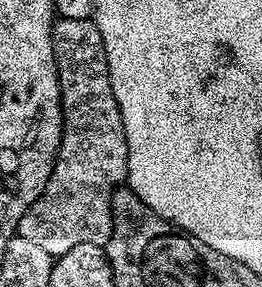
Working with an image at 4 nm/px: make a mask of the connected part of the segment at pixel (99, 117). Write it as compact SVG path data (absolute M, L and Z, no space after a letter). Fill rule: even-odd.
M57 18L56 22L52 24L52 40L54 41L54 61L58 65L58 77L60 78L60 104L64 110L64 132L60 138L60 148L56 154L56 164L54 169L50 173L50 181L46 181L46 189L42 189L42 193L38 197L38 201L34 201L34 205L30 205L30 209L22 217L22 221L18 225L16 234L26 237L31 243L36 243L41 249L46 249L46 253L50 253L53 257L59 257L70 253L70 249L74 249L74 245L86 245L89 243L91 247L104 247L110 236L112 236L112 194L116 192L116 188L121 186L127 180L128 177L128 150L126 149L126 129L122 125L122 113L118 109L118 101L114 97L114 89L110 85L110 73L108 72L108 62L106 61L106 49L104 48L104 42L102 41L102 33L98 29L95 18L91 19L62 19Z

